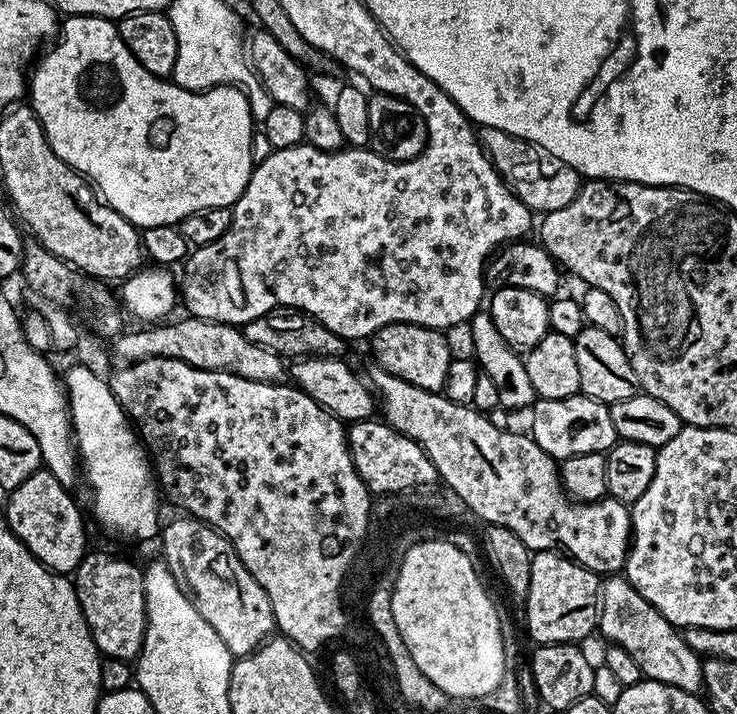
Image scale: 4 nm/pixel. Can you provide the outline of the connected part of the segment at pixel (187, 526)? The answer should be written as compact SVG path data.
M176 514L172 521L163 525L159 543L164 543L162 559L174 574L176 585L192 600L194 610L214 626L214 634L222 638L226 650L233 658L255 652L276 628L274 610L266 590L246 570L240 555L228 539L208 524L187 514Z

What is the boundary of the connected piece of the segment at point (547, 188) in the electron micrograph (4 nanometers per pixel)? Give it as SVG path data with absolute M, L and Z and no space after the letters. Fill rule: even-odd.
M481 127L478 135L480 143L484 146L484 153L490 158L490 162L496 167L508 189L527 208L532 209L533 213L543 214L562 210L562 206L574 202L582 177L579 172L566 166L562 158L554 158L550 150L542 150L542 146L534 142L523 140L514 134L506 134L506 130Z

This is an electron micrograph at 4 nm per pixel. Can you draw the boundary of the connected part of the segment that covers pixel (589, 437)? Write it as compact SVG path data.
M577 394L570 398L537 399L531 405L531 412L532 439L557 461L578 454L607 453L608 449L617 443L618 437L614 430L614 422L610 418L609 405L589 396Z

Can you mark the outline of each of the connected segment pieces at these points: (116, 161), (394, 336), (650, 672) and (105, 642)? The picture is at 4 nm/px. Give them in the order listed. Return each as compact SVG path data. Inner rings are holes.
M72 14L65 20L68 21L65 24L63 21L62 31L55 43L51 45L53 48L49 47L39 57L30 76L30 106L42 122L44 133L54 154L58 154L58 158L65 160L73 170L91 181L104 203L109 204L114 211L122 214L122 218L126 218L140 230L150 226L179 225L180 221L185 220L190 214L205 212L211 208L231 208L246 190L254 167L251 156L254 121L250 102L244 91L241 88L235 88L232 84L219 84L216 88L206 88L203 92L191 92L185 88L179 88L171 79L150 74L150 70L146 70L146 66L142 66L142 62L138 62L138 58L130 54L126 42L122 42L119 27L111 19L103 16Z
M391 324L382 326L370 338L372 352L383 371L402 378L419 388L440 392L446 382L446 370L454 359L454 352L439 328L427 328L417 324Z
M612 574L601 583L598 601L598 632L608 639L609 645L626 650L638 662L641 677L657 680L687 692L699 693L704 683L704 665L701 657L684 641L678 628L667 621L658 609L650 604L623 575Z
M88 550L76 568L74 583L96 651L104 658L135 661L146 634L146 594L141 565L112 552Z

